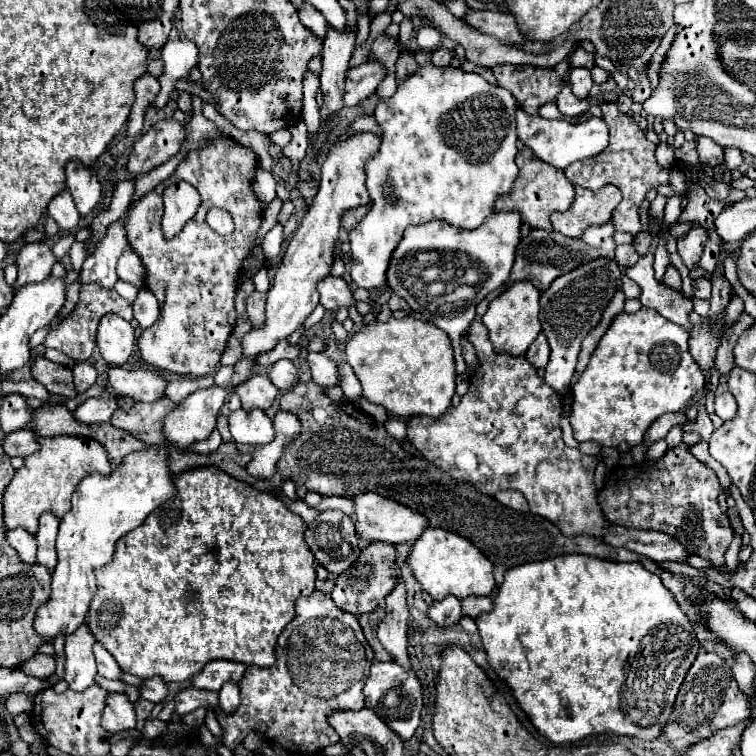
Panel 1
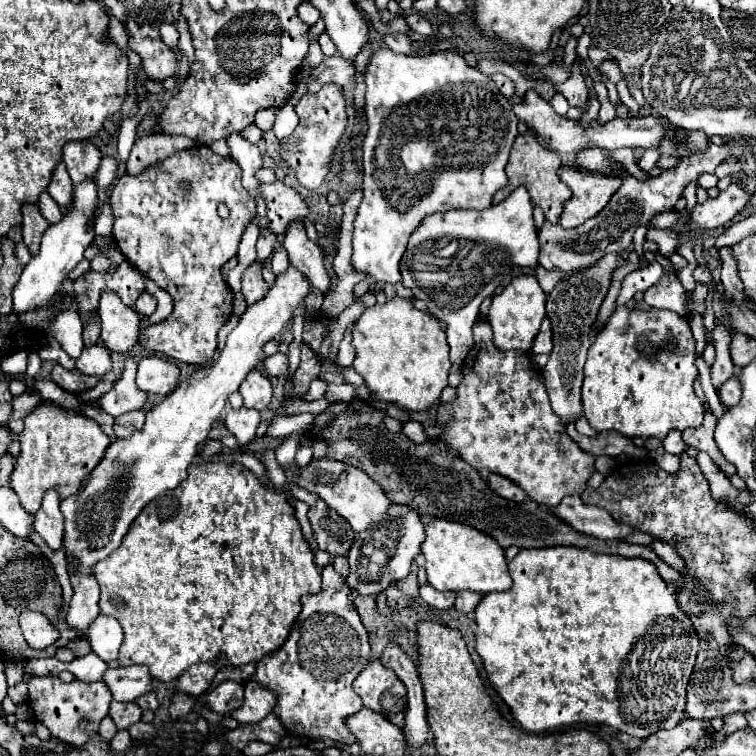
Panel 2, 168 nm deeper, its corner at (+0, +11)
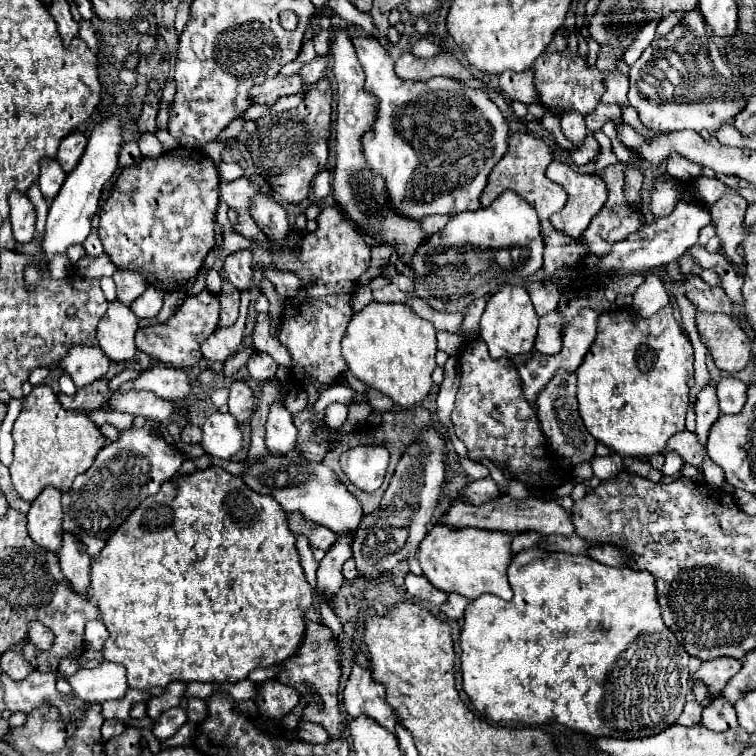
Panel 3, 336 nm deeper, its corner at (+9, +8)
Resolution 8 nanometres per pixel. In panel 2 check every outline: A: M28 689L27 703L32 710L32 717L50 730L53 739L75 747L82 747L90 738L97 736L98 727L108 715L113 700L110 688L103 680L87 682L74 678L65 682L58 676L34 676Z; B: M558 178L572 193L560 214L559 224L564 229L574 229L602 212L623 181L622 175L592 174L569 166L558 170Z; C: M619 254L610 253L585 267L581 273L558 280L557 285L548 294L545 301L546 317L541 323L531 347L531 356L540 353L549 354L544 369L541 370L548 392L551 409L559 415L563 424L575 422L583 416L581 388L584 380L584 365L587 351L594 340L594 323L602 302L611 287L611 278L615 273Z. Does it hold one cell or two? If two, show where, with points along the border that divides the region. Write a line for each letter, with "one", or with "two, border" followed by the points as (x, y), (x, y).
A: one
B: one
C: two, border (546, 316), (552, 333), (550, 353)

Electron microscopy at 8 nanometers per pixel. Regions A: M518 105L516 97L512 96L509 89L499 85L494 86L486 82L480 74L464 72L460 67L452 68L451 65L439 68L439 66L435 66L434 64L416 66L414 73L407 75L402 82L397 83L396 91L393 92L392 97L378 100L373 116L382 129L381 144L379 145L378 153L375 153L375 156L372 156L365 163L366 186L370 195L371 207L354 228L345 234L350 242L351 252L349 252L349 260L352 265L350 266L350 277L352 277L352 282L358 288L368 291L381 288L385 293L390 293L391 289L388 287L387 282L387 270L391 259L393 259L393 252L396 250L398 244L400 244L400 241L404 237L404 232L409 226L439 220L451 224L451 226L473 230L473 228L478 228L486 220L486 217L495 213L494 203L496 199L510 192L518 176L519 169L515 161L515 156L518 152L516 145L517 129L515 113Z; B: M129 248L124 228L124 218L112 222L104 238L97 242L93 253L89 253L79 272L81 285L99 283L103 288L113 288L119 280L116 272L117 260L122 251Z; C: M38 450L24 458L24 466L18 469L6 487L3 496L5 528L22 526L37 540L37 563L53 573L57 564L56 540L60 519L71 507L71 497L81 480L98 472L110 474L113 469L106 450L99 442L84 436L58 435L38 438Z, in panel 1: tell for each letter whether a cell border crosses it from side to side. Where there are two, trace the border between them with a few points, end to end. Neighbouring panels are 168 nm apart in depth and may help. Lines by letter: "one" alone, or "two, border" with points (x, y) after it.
A: one
B: one
C: two, border (60, 518), (51, 511), (44, 511), (39, 516), (35, 535)

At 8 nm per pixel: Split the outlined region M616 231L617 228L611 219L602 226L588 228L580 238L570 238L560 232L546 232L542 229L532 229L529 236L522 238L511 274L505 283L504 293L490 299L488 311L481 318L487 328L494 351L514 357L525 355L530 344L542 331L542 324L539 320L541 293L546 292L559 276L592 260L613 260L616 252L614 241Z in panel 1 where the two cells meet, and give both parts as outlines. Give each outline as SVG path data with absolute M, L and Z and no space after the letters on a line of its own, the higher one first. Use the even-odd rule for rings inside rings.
M612 219L602 226L588 228L580 238L570 238L555 231L546 232L542 229L532 229L529 236L521 239L505 287L510 287L517 281L526 280L534 284L540 293L544 293L559 276L563 276L579 266L596 259L613 260L616 252L616 242L614 241L616 231L617 228L612 223Z
M521 280L507 287L504 293L490 299L488 311L481 319L487 328L489 340L492 341L495 352L514 357L525 355L530 344L542 331L542 324L539 320L540 296L541 293L534 284Z

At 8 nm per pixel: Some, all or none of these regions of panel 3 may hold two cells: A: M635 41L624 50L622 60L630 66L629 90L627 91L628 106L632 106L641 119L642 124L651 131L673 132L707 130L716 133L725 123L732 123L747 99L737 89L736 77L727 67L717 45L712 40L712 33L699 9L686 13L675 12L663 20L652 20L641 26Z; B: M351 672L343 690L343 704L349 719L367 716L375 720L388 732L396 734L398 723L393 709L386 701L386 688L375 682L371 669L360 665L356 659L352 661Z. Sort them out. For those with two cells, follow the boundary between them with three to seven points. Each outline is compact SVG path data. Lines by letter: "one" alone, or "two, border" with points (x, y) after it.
A: two, border (659, 21), (655, 28), (656, 32), (653, 39), (630, 67)
B: one

